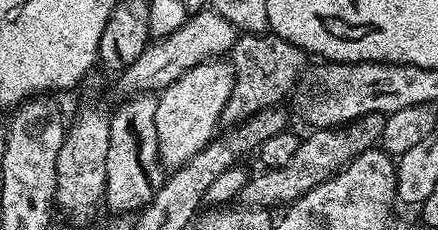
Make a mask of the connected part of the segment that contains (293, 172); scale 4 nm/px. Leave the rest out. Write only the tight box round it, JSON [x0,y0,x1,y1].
[238,114,386,208]

